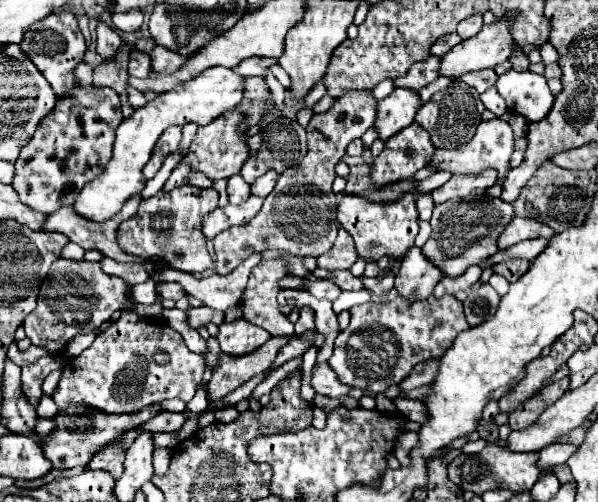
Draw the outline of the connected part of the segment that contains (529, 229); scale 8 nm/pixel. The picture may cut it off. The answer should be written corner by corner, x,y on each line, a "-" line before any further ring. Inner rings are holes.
513,218
511,224
505,228
505,232
499,236
497,246
507,248
511,244
529,240
529,238
551,238
555,232
543,222
537,222
533,218

